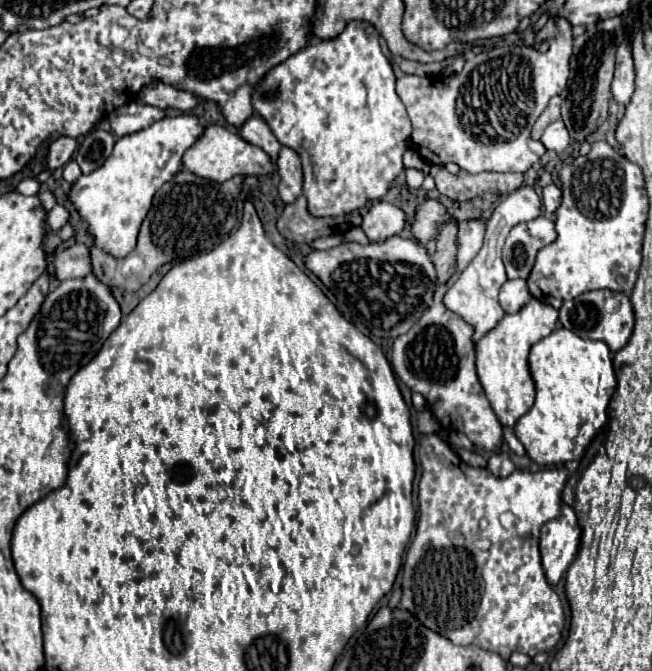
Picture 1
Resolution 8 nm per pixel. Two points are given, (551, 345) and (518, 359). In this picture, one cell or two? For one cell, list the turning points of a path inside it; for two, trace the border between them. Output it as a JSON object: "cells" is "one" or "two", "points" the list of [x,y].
{"cells":"two","points":[[536,395],[534,379],[528,364],[529,353],[536,342],[540,342],[542,338],[546,338],[546,336],[549,336],[557,329]]}

